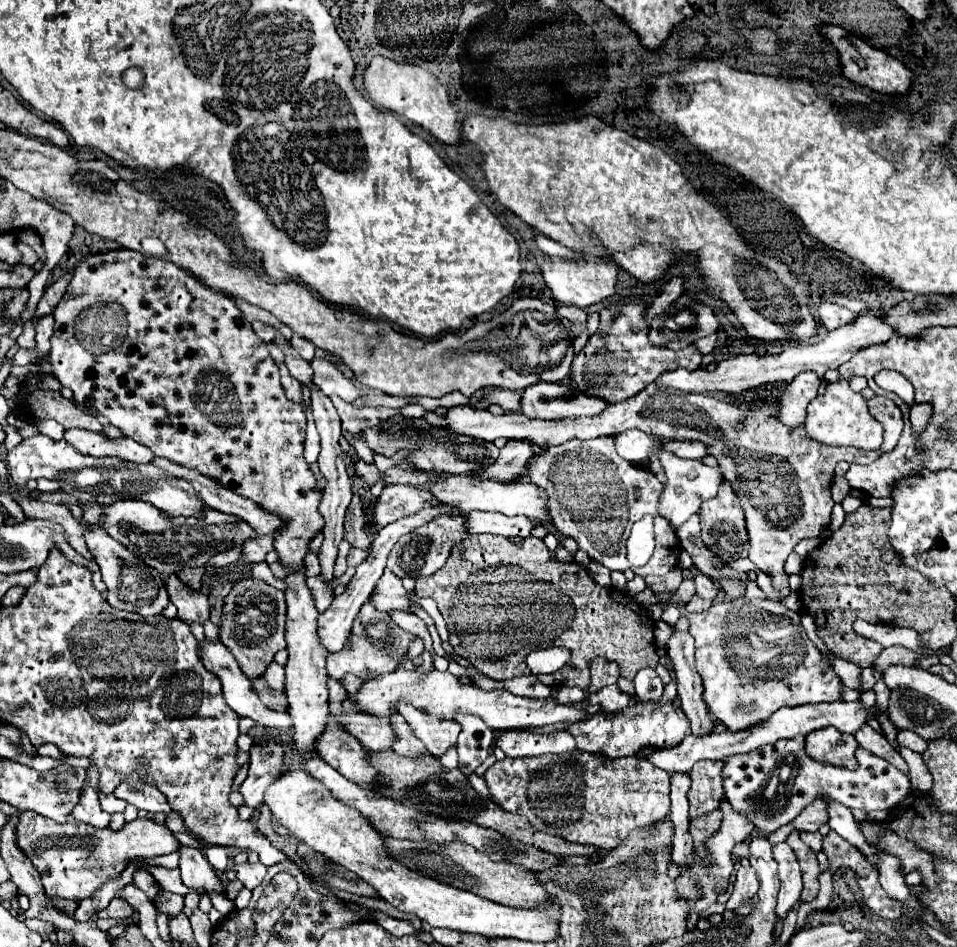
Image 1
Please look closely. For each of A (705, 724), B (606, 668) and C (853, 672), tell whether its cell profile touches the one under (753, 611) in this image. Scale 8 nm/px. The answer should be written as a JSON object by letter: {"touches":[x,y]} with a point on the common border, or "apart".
{"A":{"touches":[699,675]},"B":"apart","C":{"touches":[835,672]}}

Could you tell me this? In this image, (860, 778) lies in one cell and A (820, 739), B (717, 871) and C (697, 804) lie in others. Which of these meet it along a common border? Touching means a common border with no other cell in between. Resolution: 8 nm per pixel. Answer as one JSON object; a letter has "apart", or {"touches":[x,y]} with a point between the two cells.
{"A":{"touches":[830,764]},"B":{"touches":[740,812]},"C":{"touches":[722,779]}}

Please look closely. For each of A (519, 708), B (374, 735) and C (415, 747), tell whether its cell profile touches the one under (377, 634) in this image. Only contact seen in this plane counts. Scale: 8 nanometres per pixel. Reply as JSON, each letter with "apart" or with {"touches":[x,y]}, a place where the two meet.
{"A":{"touches":[384,673]},"B":{"touches":[334,677]},"C":"apart"}

